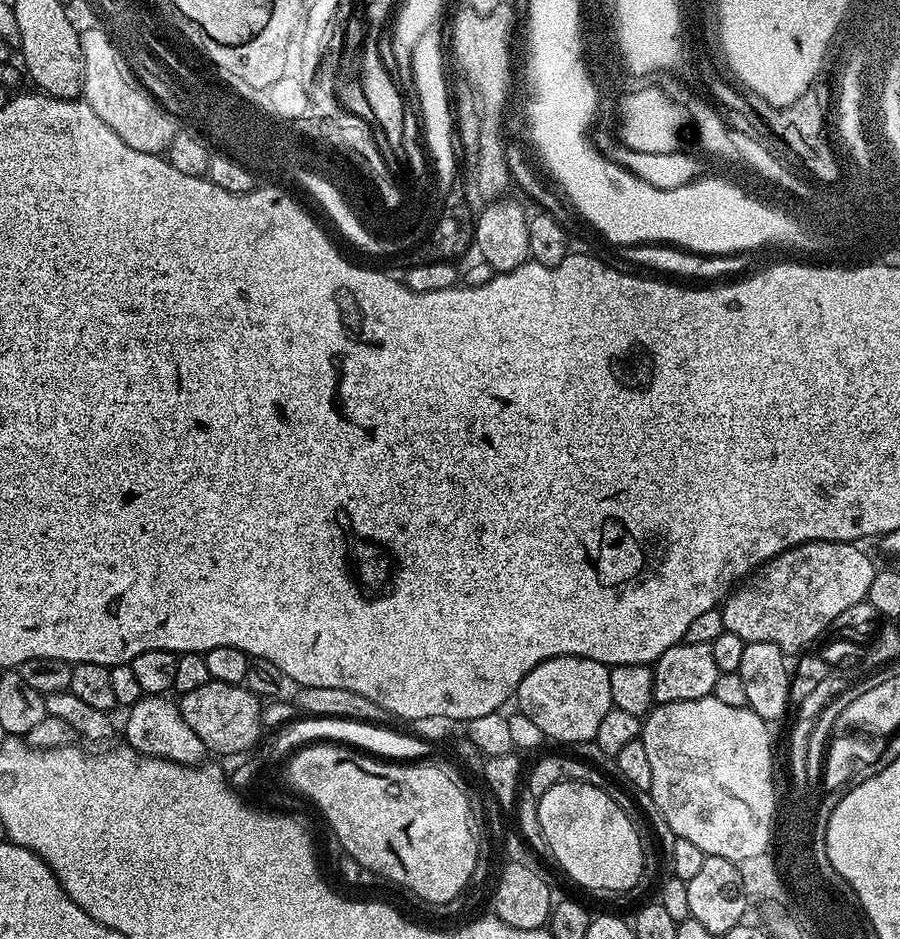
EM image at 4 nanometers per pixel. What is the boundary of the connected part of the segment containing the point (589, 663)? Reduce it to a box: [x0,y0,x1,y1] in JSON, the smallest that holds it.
[515,656,613,746]

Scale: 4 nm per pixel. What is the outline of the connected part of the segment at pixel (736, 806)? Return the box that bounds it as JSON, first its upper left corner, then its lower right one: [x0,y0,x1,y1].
[642,695,774,862]

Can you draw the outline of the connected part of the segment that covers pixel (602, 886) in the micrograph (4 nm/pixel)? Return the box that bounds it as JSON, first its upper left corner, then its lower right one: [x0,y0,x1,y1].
[535,780,644,892]

